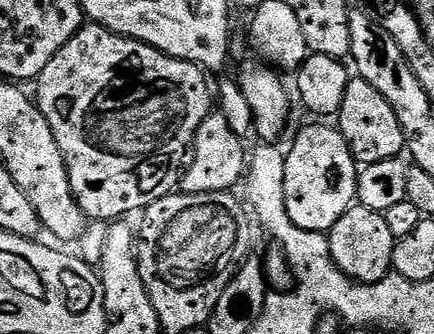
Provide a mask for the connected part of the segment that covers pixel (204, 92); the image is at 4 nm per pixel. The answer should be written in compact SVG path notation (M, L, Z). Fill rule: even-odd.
M92 21L81 26L75 33L75 37L71 37L71 41L67 41L67 45L63 45L63 49L59 49L59 53L55 53L51 61L47 61L47 69L43 69L43 73L35 80L35 86L37 86L35 102L40 107L43 117L47 117L47 125L51 125L51 133L55 133L55 141L65 158L65 168L69 171L69 184L73 190L73 196L83 209L86 220L117 221L122 217L129 217L125 215L131 214L132 211L144 212L145 208L150 207L155 201L174 194L178 190L181 177L185 174L186 166L193 154L193 138L199 133L199 125L203 125L203 121L215 107L215 91L212 86L209 88L208 78L210 79L210 76L196 63L188 63L182 59L164 55L162 51L151 45L140 43L137 39L129 39L125 35L116 35L100 23Z

